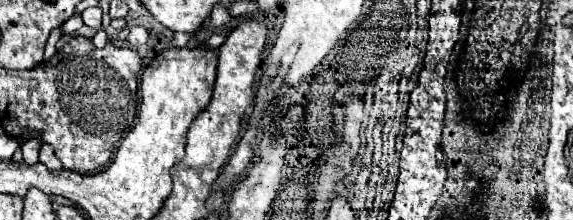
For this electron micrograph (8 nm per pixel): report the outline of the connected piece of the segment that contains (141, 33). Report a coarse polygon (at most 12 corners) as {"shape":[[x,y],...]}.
{"shape":[[132,26],[128,42],[132,48],[144,46],[150,32],[144,26]]}

